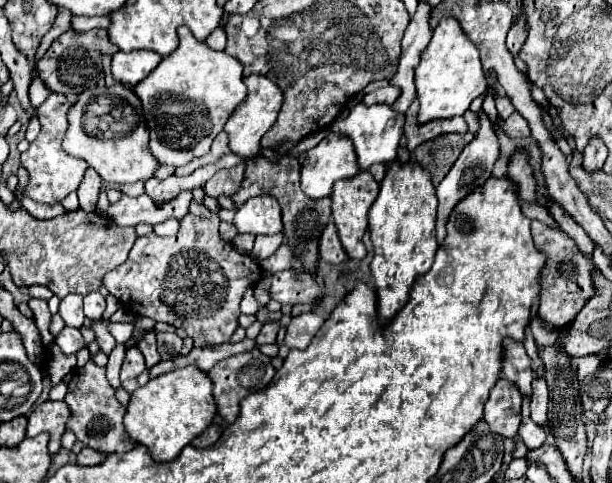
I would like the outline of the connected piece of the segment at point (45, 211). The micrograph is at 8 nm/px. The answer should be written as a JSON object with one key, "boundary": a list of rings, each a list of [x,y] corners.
{"boundary":[[[29,197],[21,199],[21,205],[35,217],[35,219],[53,219],[57,215],[63,215],[65,209],[61,203],[51,203],[51,205],[39,205],[37,201],[31,201]]]}

